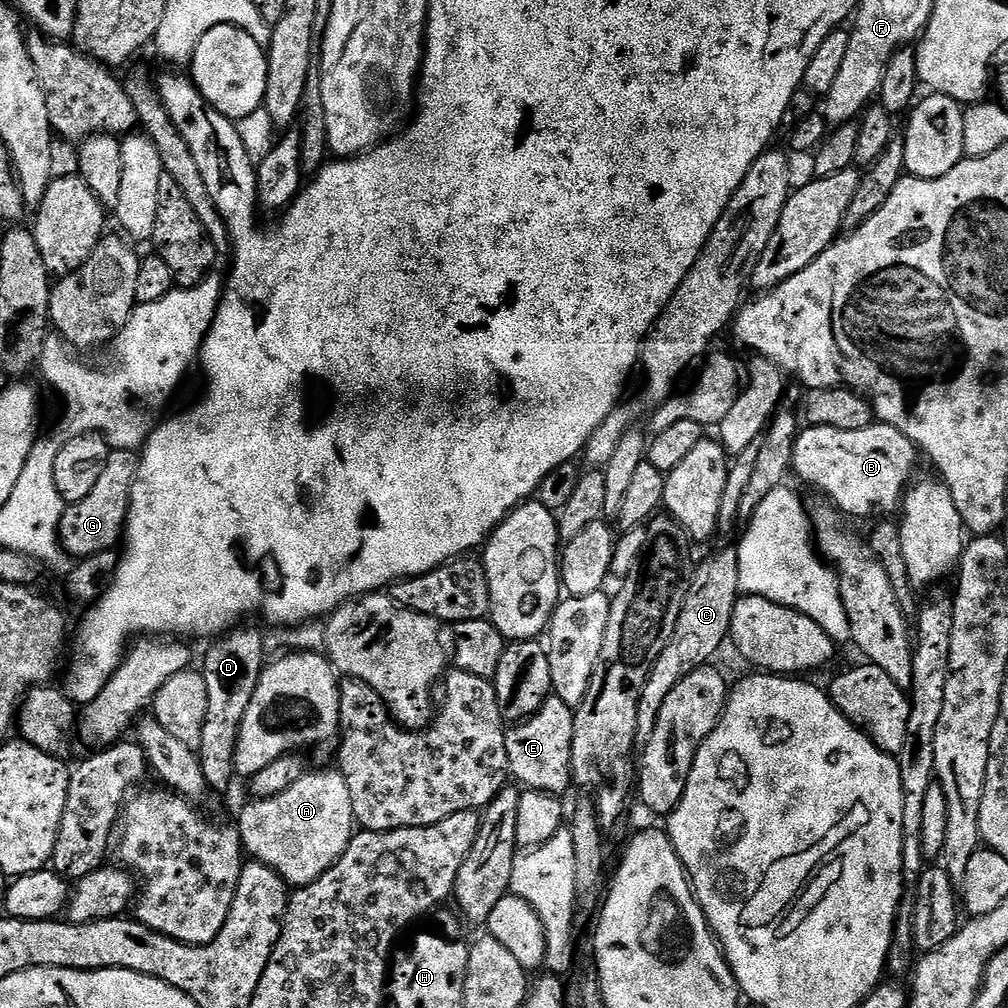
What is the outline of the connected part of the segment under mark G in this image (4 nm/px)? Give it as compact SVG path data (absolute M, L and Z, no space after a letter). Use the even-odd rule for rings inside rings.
M123 447L109 451L106 458L106 466L102 466L102 475L98 477L98 482L94 482L94 490L90 490L90 494L86 494L86 498L82 498L82 502L74 502L65 507L62 514L62 522L60 523L60 545L69 556L83 558L85 556L93 556L99 552L110 552L117 547L116 543L118 545L121 543L124 524L128 521L130 494L140 471L140 461L137 453L128 451L132 450Z

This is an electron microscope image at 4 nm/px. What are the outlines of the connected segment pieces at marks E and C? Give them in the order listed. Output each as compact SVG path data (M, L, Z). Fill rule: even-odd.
M553 694L544 699L544 705L529 720L505 731L504 759L511 779L517 785L533 792L549 792L551 796L560 796L573 787L570 750L575 717L573 708Z
M735 547L724 548L713 560L704 560L697 568L695 565L688 582L688 593L674 626L674 634L670 634L670 642L666 642L662 654L658 654L638 698L637 741L648 740L650 734L654 734L654 726L658 726L658 710L662 710L662 702L666 702L670 690L674 690L674 686L678 686L686 674L715 661L712 659L716 651L729 639L730 622L734 618L734 606L740 595Z

